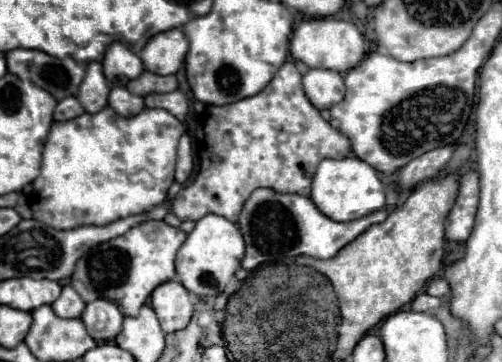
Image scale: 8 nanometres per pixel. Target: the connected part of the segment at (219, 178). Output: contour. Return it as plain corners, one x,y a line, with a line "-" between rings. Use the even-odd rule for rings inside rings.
284,63
270,85
266,85
266,89
252,97
230,105
208,105
198,141
202,145
200,173
194,183
182,187
178,197
172,201
172,211
182,221
198,221
204,215
214,213
226,217
232,223
238,223
238,213
242,211
246,197
250,197
250,193
258,187
268,187
278,193
302,193
304,197
310,197
310,183
318,163
326,157
342,159
350,155
350,141
328,121
324,121
320,111
306,99
302,89
302,75
294,67
294,63

